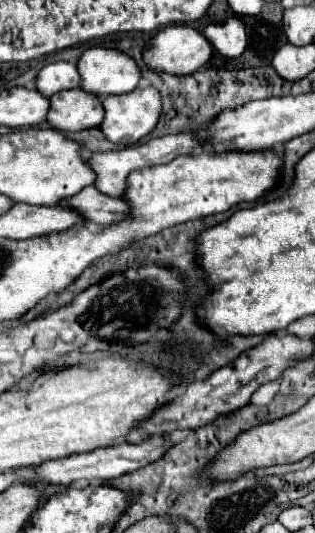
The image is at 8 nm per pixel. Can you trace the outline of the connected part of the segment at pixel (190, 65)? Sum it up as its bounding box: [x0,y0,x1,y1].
[144,25,212,75]

